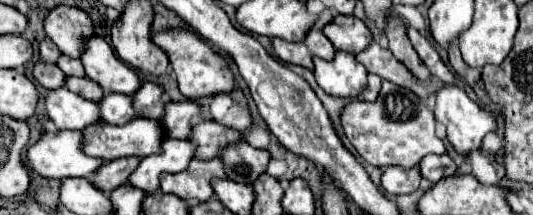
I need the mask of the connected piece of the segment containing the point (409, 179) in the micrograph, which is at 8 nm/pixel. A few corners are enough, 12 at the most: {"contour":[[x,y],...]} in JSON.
{"contour":[[387,167],[381,187],[391,195],[413,193],[419,167]]}

